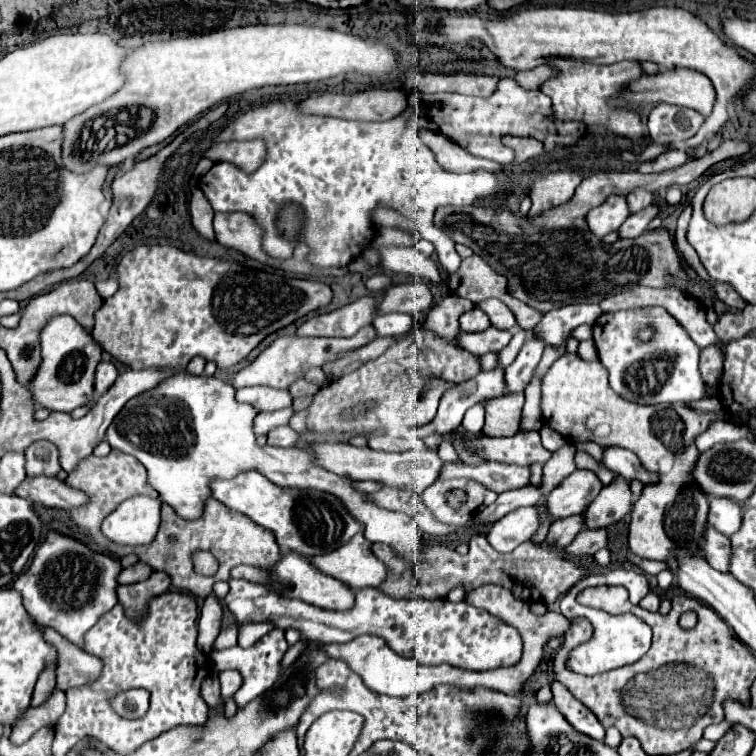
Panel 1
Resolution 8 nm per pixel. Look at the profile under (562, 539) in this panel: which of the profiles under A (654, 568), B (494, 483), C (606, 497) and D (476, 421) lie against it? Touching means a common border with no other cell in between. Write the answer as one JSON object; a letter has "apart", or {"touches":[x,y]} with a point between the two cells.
{"A":"apart","B":"apart","C":{"touches":[584,519]},"D":"apart"}

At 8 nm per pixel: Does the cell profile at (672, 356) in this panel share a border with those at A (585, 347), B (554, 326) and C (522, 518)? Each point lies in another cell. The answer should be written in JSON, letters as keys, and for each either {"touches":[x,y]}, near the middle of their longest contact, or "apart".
{"A":{"touches":[595,348]},"B":{"touches":[597,318]},"C":"apart"}

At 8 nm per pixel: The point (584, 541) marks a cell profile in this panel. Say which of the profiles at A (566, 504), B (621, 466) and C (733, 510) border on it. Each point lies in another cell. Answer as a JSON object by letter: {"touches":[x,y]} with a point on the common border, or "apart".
{"A":"apart","B":"apart","C":"apart"}

